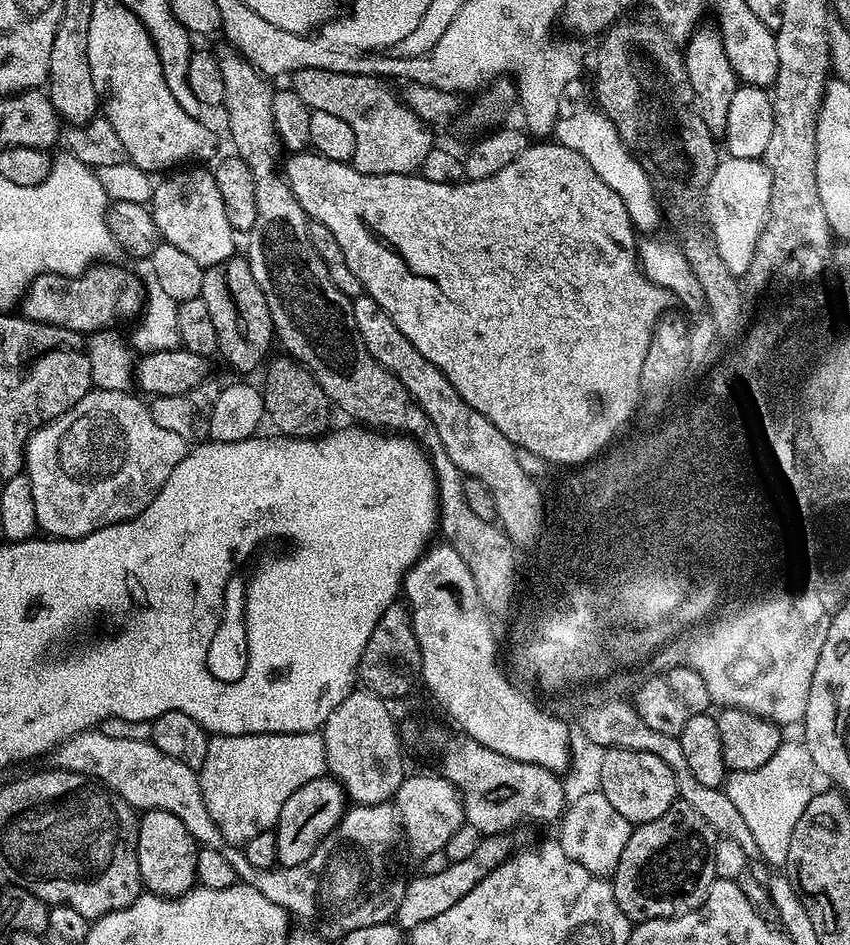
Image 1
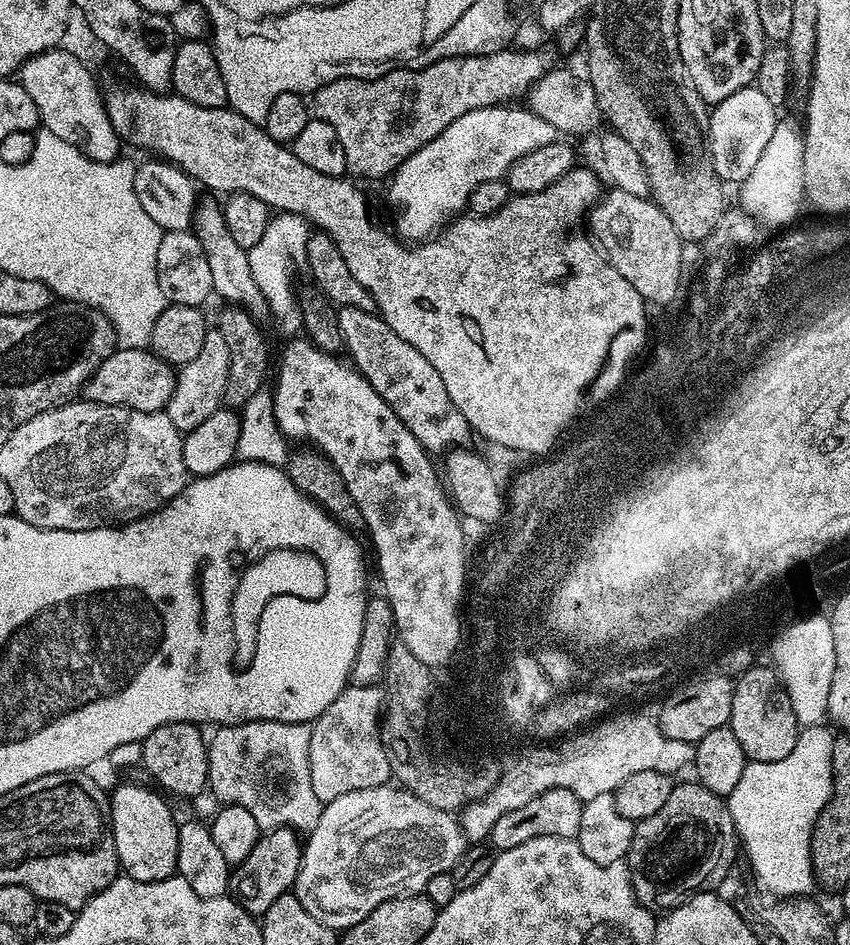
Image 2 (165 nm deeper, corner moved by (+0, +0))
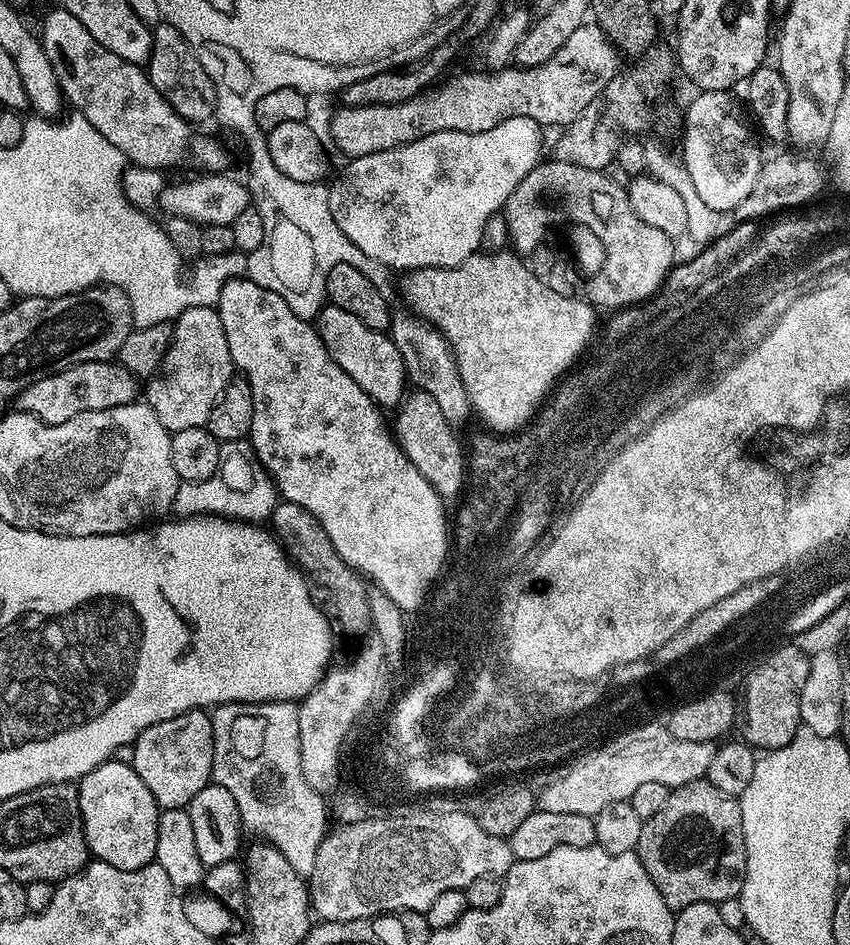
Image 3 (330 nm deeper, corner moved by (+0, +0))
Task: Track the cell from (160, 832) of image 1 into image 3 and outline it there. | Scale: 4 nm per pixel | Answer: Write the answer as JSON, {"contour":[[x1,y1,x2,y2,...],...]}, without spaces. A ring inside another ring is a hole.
{"contour":[[113,758,99,764,90,774,80,777,76,797,80,821,84,823,84,837,95,859,118,866,118,870,138,870,155,861,158,818,162,810,131,763,124,761,123,764,120,758]]}

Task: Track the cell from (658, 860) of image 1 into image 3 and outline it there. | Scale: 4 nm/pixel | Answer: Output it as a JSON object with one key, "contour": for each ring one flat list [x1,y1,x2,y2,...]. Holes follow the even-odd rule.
{"contour":[[707,778,684,784,680,788,671,789,666,802,662,805,662,810,658,810,658,814,654,814,654,818,644,821,642,834,638,834,638,846,635,853,636,857,642,862,642,866,646,866,646,874,650,874,650,882,654,882,654,886,658,886,658,894,662,894,666,906,670,906,673,910,694,906,694,902,718,905,724,899,739,897,746,878,746,842,742,834,742,810,740,809,739,799,730,794,722,794,722,790,718,790,718,786,711,784]]}

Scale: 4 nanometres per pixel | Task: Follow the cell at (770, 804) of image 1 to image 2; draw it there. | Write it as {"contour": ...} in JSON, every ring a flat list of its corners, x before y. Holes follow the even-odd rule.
{"contour":[[823,723,809,724,801,727,796,733,794,750,786,754,786,758,778,758,778,762,758,762,749,760,742,770,742,778,738,786,727,796,726,803,730,810,730,818,734,818,736,835,742,841,742,852,748,855,752,863,752,872,756,880,776,898,804,898,814,888,812,874,812,831,820,811,828,804,832,796,832,767,830,766,830,750,834,739,831,727,824,728]]}

